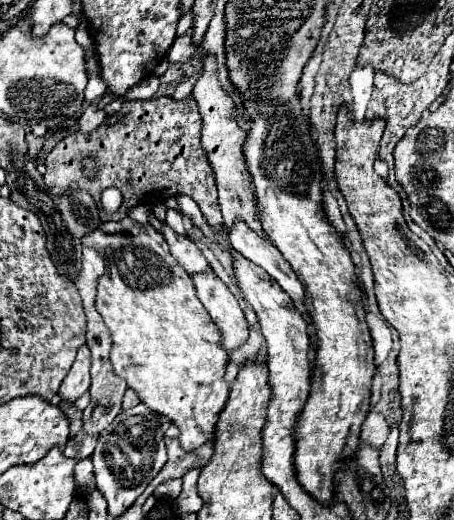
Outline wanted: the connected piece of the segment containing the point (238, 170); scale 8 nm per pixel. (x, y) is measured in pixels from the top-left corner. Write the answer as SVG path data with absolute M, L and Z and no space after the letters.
M190 28L186 34L178 36L174 40L174 46L170 46L166 60L168 62L192 62L198 60L202 64L202 74L198 78L198 82L194 84L194 100L200 106L202 112L202 150L210 162L210 166L216 172L216 186L218 186L218 204L224 216L224 228L230 230L230 226L234 226L234 222L238 222L238 218L242 218L246 222L246 226L250 226L250 230L254 230L256 234L264 234L260 218L258 218L258 204L254 202L254 186L252 186L252 178L250 172L246 170L246 158L244 158L244 142L246 142L246 130L240 126L240 122L236 120L236 104L230 98L230 94L226 94L226 90L222 90L220 82L218 82L218 64L214 54L202 54L202 44L194 44L192 42L192 32L194 28Z

